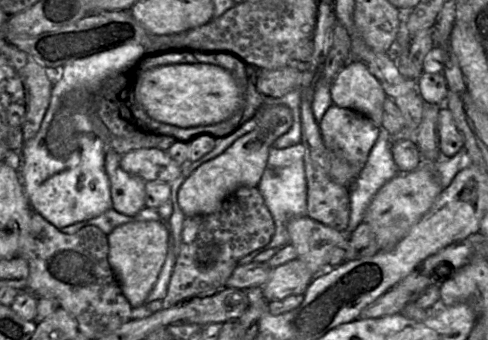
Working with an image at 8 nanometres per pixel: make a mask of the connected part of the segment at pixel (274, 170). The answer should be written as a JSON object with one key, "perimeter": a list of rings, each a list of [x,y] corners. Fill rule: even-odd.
{"perimeter":[[[302,141],[283,149],[270,147],[267,163],[257,187],[272,215],[275,232],[265,247],[241,258],[239,265],[251,263],[256,256],[268,249],[281,248],[289,244],[288,221],[294,217],[307,216],[307,184],[304,170],[304,153],[305,148]]]}

